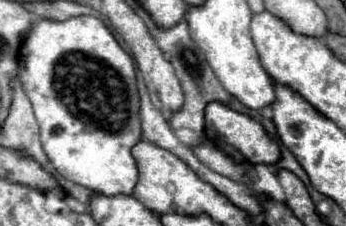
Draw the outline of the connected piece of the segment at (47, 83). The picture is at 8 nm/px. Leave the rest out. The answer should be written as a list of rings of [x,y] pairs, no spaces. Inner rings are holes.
[[[76,16],[64,22],[34,22],[22,42],[18,80],[40,124],[42,148],[60,176],[102,196],[134,192],[140,172],[132,148],[142,140],[136,68],[134,60],[124,52],[102,20],[94,16]]]

